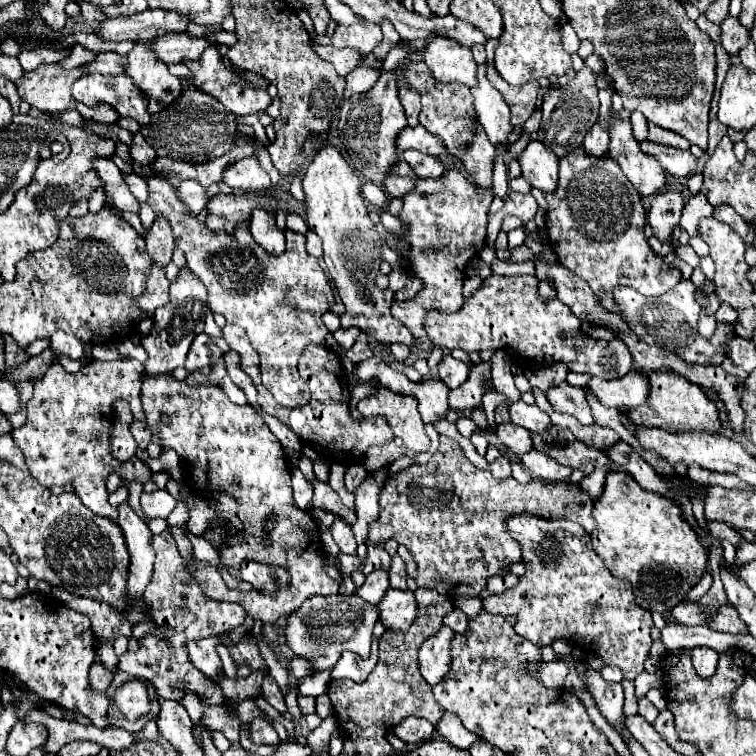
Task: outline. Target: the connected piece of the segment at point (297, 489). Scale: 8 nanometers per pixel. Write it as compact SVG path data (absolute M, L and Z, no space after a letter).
M298 468L292 470L292 488L296 506L312 508L312 482Z

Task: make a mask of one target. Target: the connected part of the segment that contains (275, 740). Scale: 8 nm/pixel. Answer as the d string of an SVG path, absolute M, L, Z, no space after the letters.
M254 720L250 724L250 734L256 744L268 744L268 746L280 744L280 738L278 738L274 726L270 726L268 722L262 722L262 720Z

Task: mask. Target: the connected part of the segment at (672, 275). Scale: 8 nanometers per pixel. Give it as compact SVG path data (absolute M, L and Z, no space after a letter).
M576 148L574 152L570 152L568 156L564 156L560 160L560 180L558 180L556 192L544 194L544 196L550 206L546 212L546 244L556 252L562 266L566 266L578 278L588 282L588 286L596 294L598 302L608 312L620 314L618 304L614 300L614 292L612 292L612 288L618 284L630 286L644 296L660 296L682 280L680 270L674 264L670 264L670 270L668 270L662 256L658 256L648 246L648 242L644 238L646 210L642 206L640 194L620 172L620 166L616 164L616 160L612 160L608 156L592 158L584 152L584 148Z

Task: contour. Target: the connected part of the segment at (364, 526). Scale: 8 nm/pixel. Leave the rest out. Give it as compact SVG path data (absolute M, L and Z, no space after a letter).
M378 470L376 474L368 474L368 483L362 483L355 491L355 514L358 522L352 526L352 532L358 542L368 540L368 526L372 520L376 520L380 508L378 508L378 498L386 480L386 470Z

